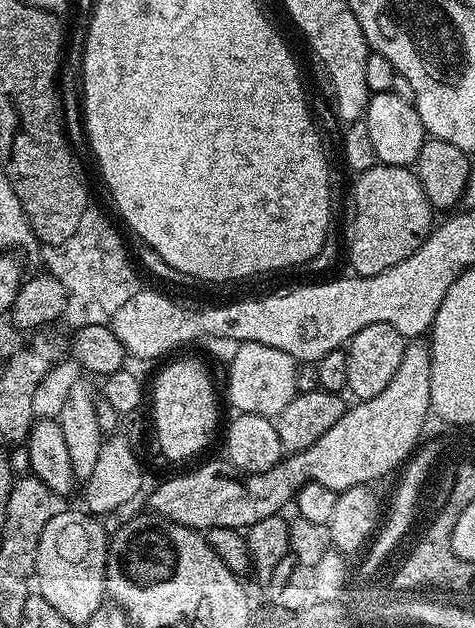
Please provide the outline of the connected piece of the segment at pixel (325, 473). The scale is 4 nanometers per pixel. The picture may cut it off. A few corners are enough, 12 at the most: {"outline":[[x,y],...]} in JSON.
{"outline":[[429,343],[308,450],[245,478],[202,464],[154,488],[185,528],[248,530],[306,484],[397,473],[431,419]]}

